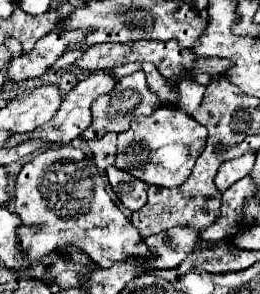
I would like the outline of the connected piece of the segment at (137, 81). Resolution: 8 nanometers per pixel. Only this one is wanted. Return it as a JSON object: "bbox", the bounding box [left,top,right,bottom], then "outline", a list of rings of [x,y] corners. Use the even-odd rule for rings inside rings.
{"bbox":[82,70,162,140],"outline":[[[142,70],[124,76],[118,80],[116,88],[112,88],[112,92],[98,96],[96,102],[92,102],[92,124],[86,128],[86,132],[82,134],[84,140],[96,140],[102,138],[108,132],[124,132],[130,128],[130,122],[134,116],[150,116],[158,106],[162,106],[160,98],[156,94],[152,94],[146,86],[146,76]]]}

